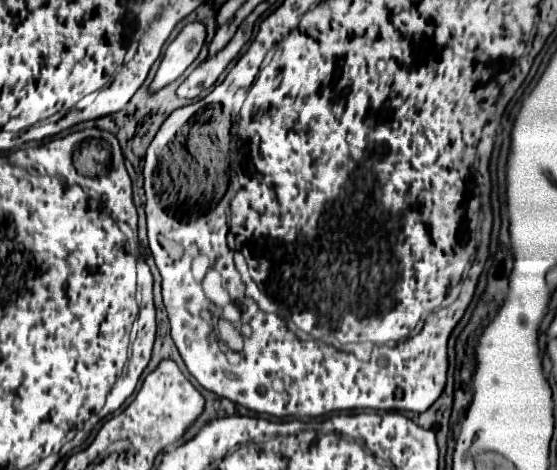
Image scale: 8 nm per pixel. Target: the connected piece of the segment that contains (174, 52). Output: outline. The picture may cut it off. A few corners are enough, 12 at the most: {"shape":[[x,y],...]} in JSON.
{"shape":[[188,24],[166,48],[148,86],[156,94],[198,56],[206,32]]}

